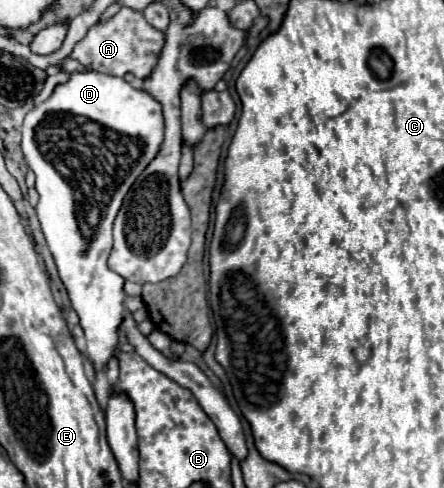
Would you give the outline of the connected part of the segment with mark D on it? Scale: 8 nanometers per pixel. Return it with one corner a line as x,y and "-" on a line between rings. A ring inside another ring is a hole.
97,71
73,73
67,83
55,87
55,93
33,111
27,113
23,123
21,149
27,165
37,175
37,191
41,195
37,203
37,215
49,251
53,253
59,277
69,293
71,305
79,315
81,327
87,339
87,353
95,363
95,369
103,369
111,355
117,353
119,325
123,321
123,277
107,267
111,253
113,219
123,203
123,197
143,173
143,169
157,157
163,143
163,115
161,105
147,91
131,87
121,77
103,75
-
81,223
87,223
91,237
81,235

